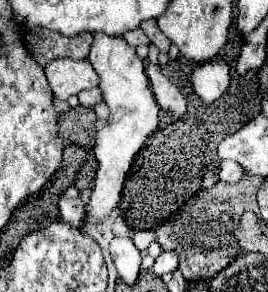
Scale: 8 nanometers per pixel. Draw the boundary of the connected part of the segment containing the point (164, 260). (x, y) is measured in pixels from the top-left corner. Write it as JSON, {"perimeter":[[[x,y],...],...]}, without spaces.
{"perimeter":[[[162,251],[156,257],[156,263],[152,267],[152,271],[156,275],[164,275],[164,273],[172,273],[178,267],[178,255],[174,251]]]}

